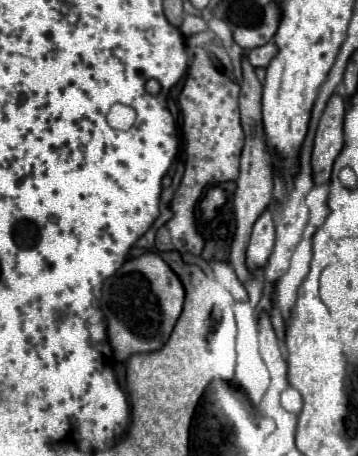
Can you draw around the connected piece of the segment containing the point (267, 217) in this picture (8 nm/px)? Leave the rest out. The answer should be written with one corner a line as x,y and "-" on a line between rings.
264,210
252,230
252,238
246,252
248,266
250,268
264,266
272,248
274,248
274,220
272,220
272,212

